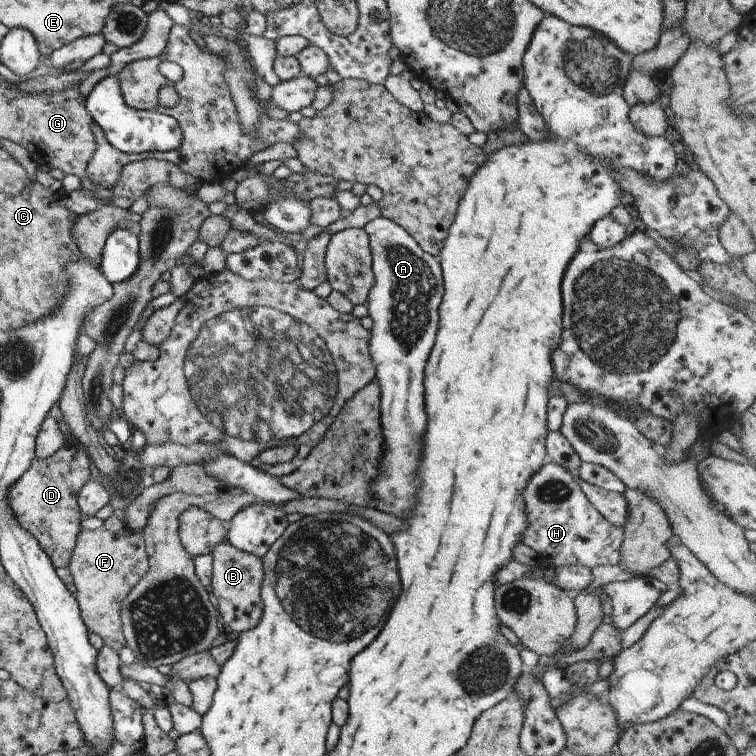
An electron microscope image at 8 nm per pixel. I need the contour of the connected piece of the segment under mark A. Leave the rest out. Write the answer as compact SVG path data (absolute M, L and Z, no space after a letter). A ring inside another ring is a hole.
M380 216L364 224L362 228L369 238L372 258L373 286L367 294L364 306L368 310L369 318L373 321L371 330L368 330L370 332L368 350L369 356L373 358L373 366L375 366L374 380L380 390L379 426L381 426L383 437L383 450L377 462L377 478L370 479L369 490L371 490L373 508L403 518L413 506L413 492L417 488L413 470L417 466L419 440L425 428L421 378L423 378L425 360L429 356L429 350L433 346L433 336L437 330L437 304L443 294L443 284L441 284L441 272L439 272L437 260L433 255L427 254L401 226Z

